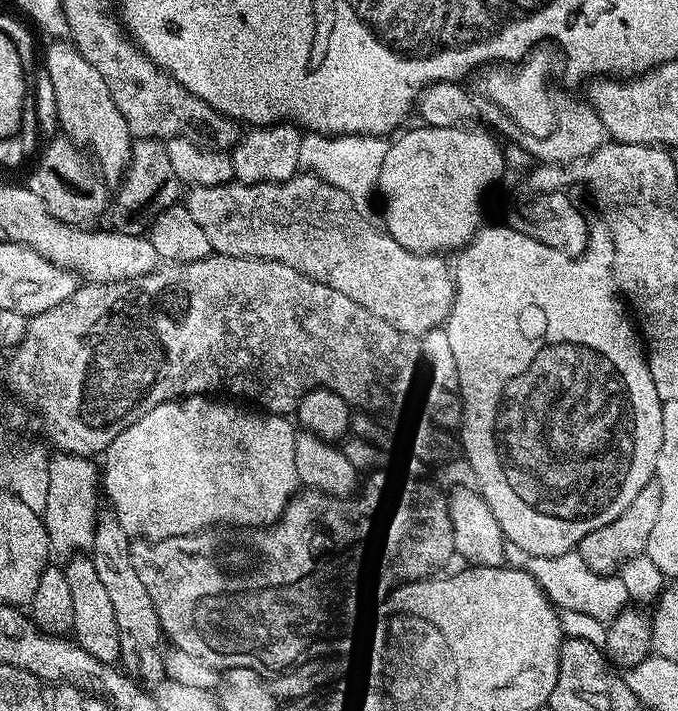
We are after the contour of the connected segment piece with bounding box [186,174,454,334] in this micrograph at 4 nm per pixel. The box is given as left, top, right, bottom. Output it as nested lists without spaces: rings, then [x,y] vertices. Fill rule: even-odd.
[[[295,174],[284,181],[246,185],[231,182],[222,185],[193,187],[188,193],[186,207],[194,222],[210,240],[212,252],[221,256],[249,256],[255,260],[273,260],[296,268],[311,280],[322,282],[338,294],[346,294],[350,302],[362,306],[382,318],[401,334],[427,332],[439,329],[452,309],[454,281],[451,271],[439,255],[417,256],[398,246],[387,231],[371,228],[356,205],[339,188],[325,184],[315,174]]]

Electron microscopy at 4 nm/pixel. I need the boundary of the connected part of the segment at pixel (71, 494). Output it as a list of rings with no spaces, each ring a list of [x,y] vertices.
[[[59,450],[50,456],[48,495],[42,519],[48,536],[49,555],[58,566],[66,565],[78,551],[91,547],[94,531],[92,480],[98,470],[88,463],[87,459],[73,457],[71,453]]]

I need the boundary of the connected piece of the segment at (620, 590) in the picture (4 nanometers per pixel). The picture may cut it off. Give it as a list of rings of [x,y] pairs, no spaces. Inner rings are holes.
[[[577,551],[556,556],[528,556],[526,570],[543,589],[549,601],[559,609],[589,614],[607,624],[613,620],[630,599],[624,582],[617,575],[599,576],[582,560]]]

